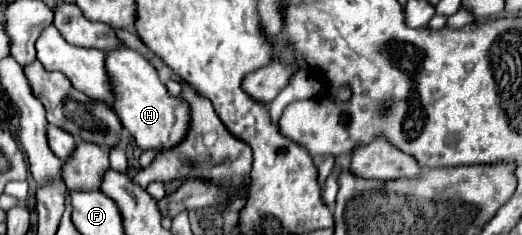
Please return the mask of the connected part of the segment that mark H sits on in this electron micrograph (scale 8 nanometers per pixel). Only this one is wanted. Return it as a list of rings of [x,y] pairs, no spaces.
[[[117,49],[107,53],[107,71],[113,79],[113,91],[117,97],[115,113],[141,151],[167,151],[187,137],[191,107],[185,99],[169,95],[155,65],[147,57],[133,49]]]

